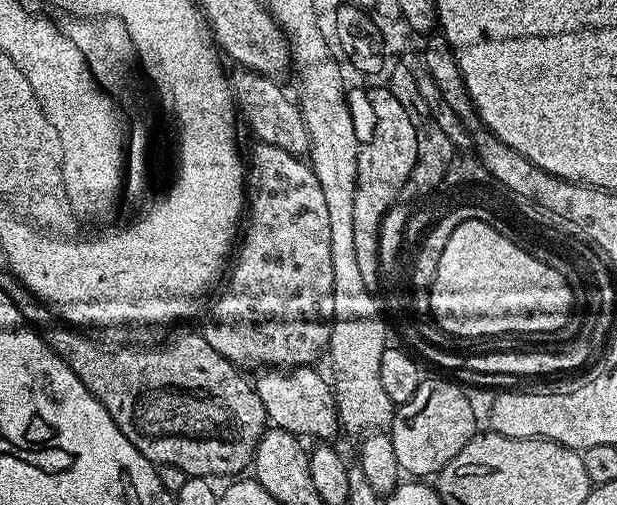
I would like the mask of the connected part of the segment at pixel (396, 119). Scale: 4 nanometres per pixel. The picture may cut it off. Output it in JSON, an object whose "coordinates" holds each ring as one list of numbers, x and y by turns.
{"coordinates":[[390,88,375,89,371,93,371,113,375,116,375,130,371,138,364,140,359,146,357,155,357,183,353,191,353,240,357,242,357,264,361,267,361,279,365,279,365,287,371,290,371,277,379,277,378,271,378,241,379,228,387,219,387,213,391,211,400,196,398,185,407,176,407,170,415,163,416,132,413,129,413,119,409,119,409,111,397,103,397,99,391,94]]}

